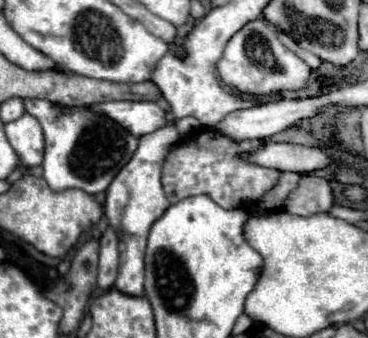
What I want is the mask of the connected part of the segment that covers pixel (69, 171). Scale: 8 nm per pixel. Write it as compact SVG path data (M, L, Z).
M27 99L25 109L29 115L37 117L43 127L43 177L53 191L83 189L89 195L105 191L105 187L113 181L113 175L117 175L117 171L125 167L125 163L129 163L131 155L139 145L139 139L133 137L125 127L97 113L93 107L67 107L67 111L63 111L63 105L51 103L47 99Z

